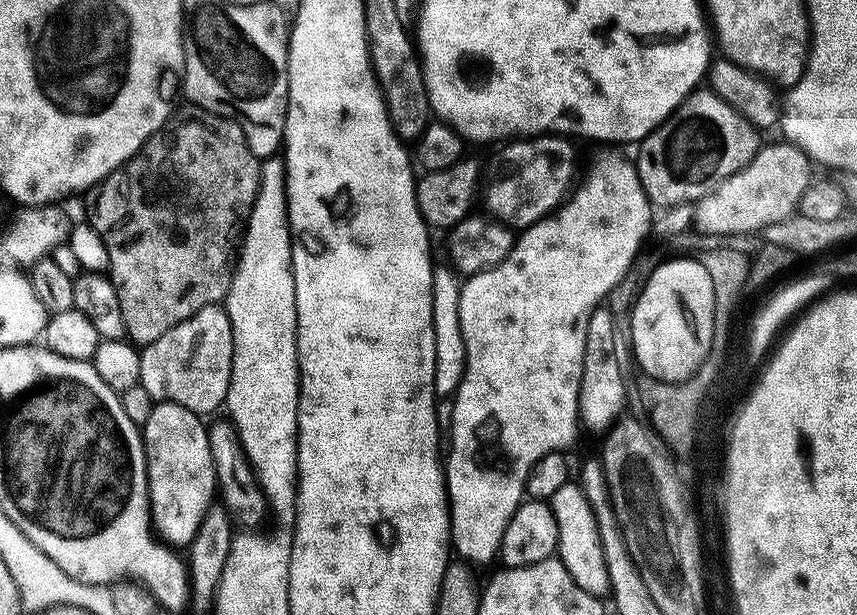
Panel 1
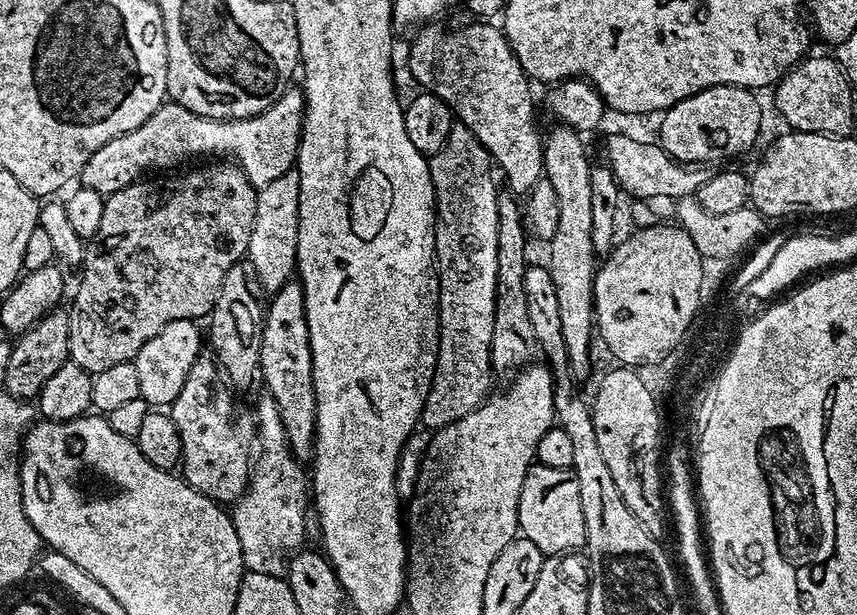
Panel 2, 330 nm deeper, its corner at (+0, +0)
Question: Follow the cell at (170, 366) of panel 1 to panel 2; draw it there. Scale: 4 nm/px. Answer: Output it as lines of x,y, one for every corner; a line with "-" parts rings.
179,320
170,322
170,326
162,326
162,330
158,330
142,350
138,350
134,361
140,396
149,406
171,406
182,390
182,382
186,382
186,374
190,374
190,366
194,366
201,354
202,328
197,321

